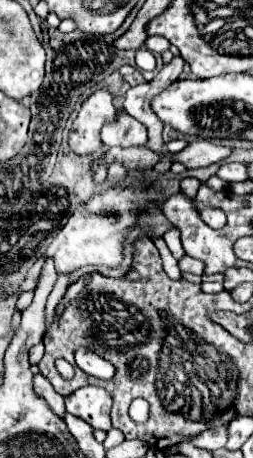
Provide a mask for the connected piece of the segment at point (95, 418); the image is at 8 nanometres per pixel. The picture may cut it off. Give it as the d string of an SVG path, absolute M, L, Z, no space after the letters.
M80 387L74 393L70 393L66 399L66 409L68 413L82 417L88 421L94 429L108 431L110 425L110 407L112 407L112 397L106 393L102 387Z

